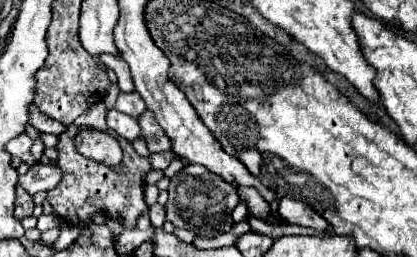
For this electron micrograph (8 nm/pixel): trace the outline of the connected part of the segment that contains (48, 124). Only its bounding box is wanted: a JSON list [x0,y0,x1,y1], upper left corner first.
[31,104,65,136]

